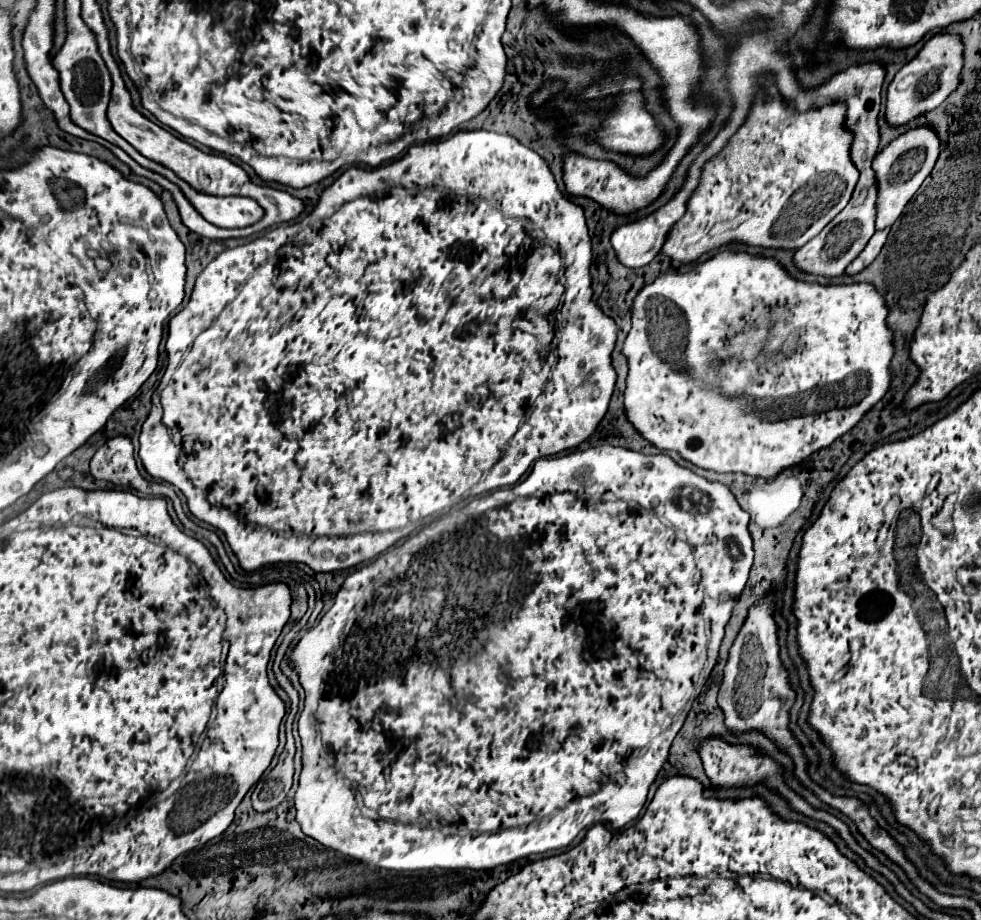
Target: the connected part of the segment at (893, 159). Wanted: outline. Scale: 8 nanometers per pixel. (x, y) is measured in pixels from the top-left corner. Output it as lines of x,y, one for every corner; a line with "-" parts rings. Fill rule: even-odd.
930,125
904,131
876,155
872,167
876,169
878,187
882,191
880,205
878,205
878,217
876,217
878,229
890,227
902,215
906,203
912,199
912,195
920,189
924,179
934,169
938,155
940,155
940,139
938,139
936,129
932,129

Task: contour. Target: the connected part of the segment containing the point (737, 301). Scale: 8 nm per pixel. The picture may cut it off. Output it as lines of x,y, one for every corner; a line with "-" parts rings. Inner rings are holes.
720,251
714,257
710,257
704,263
694,265
686,273
660,273
654,283
644,285
636,295
636,301
632,305
632,329
624,341
622,355
628,361
628,377
626,377
626,391
624,391
624,413
626,419
632,423
632,427
656,449
660,451
676,451
682,459
690,461
692,465
714,471
714,473
744,473
750,477
762,477
768,483
778,477
788,467
794,467
808,459
812,453
832,445
838,437
848,433
862,417
884,397
892,383
892,357
894,357
894,333
886,323
888,307
884,297
874,297
874,285
872,283
850,283
848,285
822,286
819,283
798,281
788,275
784,265
772,257
764,255
752,255
746,251
-
762,329
764,332
764,346
760,350
763,355
771,356
776,362
775,366
768,366
768,371
762,369
758,373
758,366
751,364
751,359
758,359
758,352
754,356
747,349
748,337
751,331
-
720,359
728,359
724,367
716,367
-
744,394
758,397
760,413
752,410
745,399

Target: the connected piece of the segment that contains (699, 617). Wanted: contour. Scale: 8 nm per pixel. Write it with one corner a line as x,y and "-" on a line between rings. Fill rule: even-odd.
602,445
602,447
592,447
586,451
574,451
562,457
550,457
550,459
540,459
534,463
530,475
510,487
510,489
497,489
496,491
487,491
478,494
478,499
470,501
468,505
460,507
458,511
452,511
450,515
432,521
428,525
428,535
424,535
422,531
408,537
400,547
394,547
390,551
386,551
384,555
380,555
376,561
372,561
370,565
360,567
358,571
354,571
352,575
346,577
342,589
336,593
336,601
330,607
330,611
320,619
320,623
310,629
294,647
292,655
290,655
290,665
294,667
294,671
300,677
300,685
304,687
304,691
312,697
306,697
306,705
304,711
300,715
298,721
298,729
300,729
300,739
302,739
302,773
300,773
300,781
298,781
298,791
294,795
294,805
296,805
296,821
300,823
302,831
310,837
314,837
316,841
320,841
322,845
340,851
344,855
350,855
358,861
382,867
382,869
390,869
390,871
418,871
418,869
492,869
498,865
506,865
512,863
516,859
528,857
528,855
536,855
536,853
546,853
546,851
554,851
554,849
566,849
580,831
596,825
596,823
604,823
612,829
622,829
624,825
632,823
644,803
646,803
646,795
648,795
648,787
654,783
658,771
662,769
664,761
668,759
670,753
670,745
676,737
676,733
680,731
680,727
684,725
686,713
690,711
690,703
700,695
700,691
704,689
716,659
718,659
718,647
722,643
724,637
724,627
732,615
734,605
738,603
746,581
748,581
748,573
754,561
754,551
752,551
752,537
748,531
748,521
750,515
740,509
736,497
732,495
732,491
722,485
722,483
710,483
704,477
698,477
696,473
692,473
686,467
676,465
668,455
658,455
658,461
652,467
646,467
646,455
624,449
624,447
614,447
614,445

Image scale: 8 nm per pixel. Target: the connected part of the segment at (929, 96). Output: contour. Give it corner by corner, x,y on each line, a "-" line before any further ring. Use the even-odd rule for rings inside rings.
938,33
918,51
918,55
908,61
894,77
888,87
886,117
892,125
904,125
920,113
936,109
958,85
964,69
964,45
960,35

